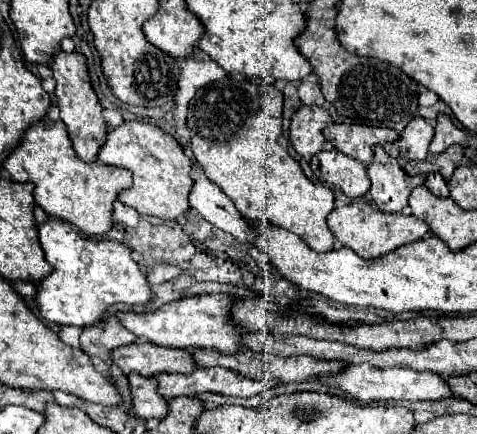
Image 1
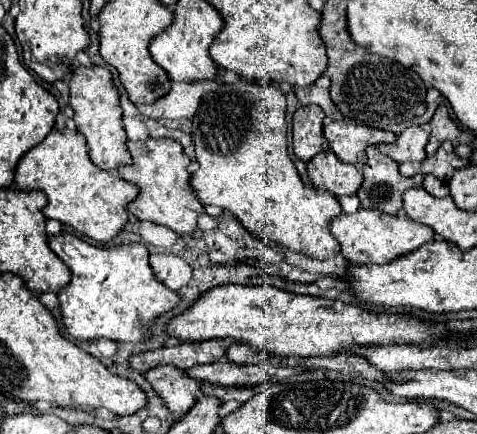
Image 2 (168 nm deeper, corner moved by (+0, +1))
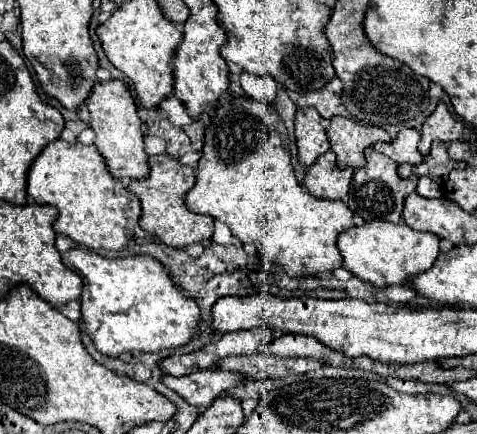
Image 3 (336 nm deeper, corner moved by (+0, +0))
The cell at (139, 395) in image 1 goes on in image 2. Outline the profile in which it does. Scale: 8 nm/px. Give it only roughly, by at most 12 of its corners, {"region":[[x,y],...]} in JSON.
{"region":[[172,365],[144,377],[180,417],[196,403],[202,381]]}

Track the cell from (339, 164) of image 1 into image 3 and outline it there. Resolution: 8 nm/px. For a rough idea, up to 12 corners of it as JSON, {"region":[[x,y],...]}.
{"region":[[326,152],[308,168],[304,186],[318,198],[348,196],[352,168]]}

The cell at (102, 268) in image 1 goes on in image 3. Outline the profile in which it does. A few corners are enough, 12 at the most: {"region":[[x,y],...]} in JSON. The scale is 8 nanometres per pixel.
{"region":[[62,252],[102,354],[194,336],[200,308],[156,258]]}

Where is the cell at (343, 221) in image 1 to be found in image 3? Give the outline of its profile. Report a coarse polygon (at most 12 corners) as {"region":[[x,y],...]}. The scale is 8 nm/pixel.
{"region":[[372,220],[338,236],[344,268],[376,286],[432,268],[440,238]]}

